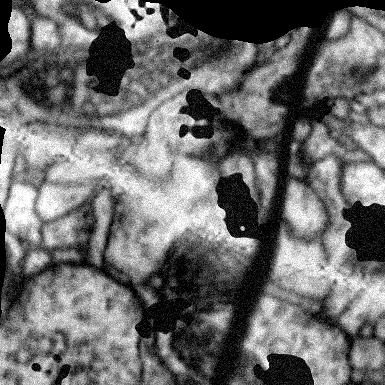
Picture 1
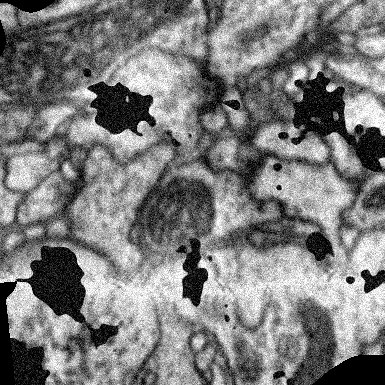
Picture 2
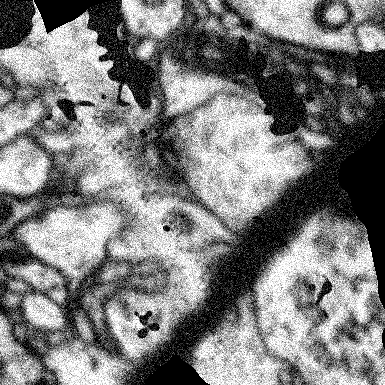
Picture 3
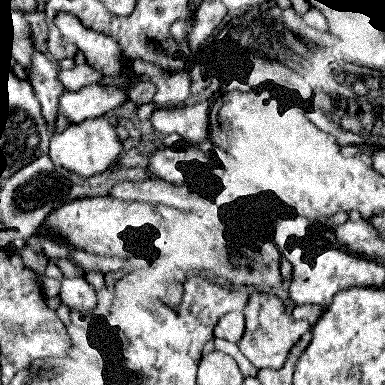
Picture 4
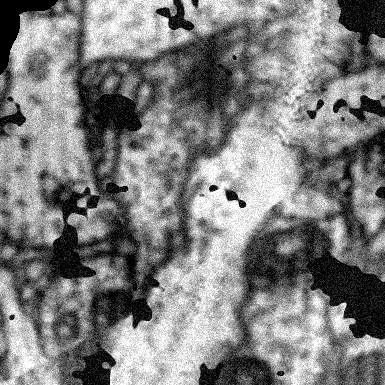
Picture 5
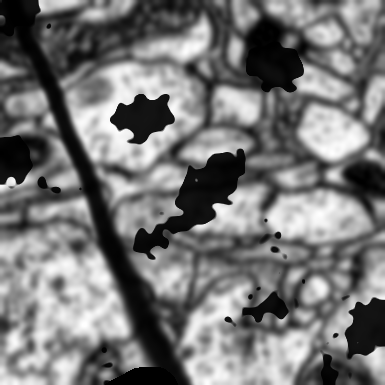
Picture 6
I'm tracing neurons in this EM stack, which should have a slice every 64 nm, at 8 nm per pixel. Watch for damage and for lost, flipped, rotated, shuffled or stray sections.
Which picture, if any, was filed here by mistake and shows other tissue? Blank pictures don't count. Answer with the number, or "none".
5

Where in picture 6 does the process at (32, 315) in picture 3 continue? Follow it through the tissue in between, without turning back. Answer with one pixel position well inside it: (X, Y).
(315, 289)

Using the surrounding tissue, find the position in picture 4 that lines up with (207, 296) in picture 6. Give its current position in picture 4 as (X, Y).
(173, 328)

